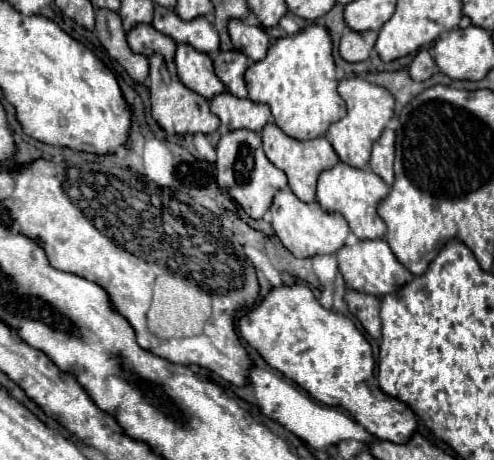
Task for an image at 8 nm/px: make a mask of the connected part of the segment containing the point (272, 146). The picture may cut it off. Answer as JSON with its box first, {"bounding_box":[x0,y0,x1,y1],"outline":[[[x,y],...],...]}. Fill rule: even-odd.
{"bounding_box":[261,122,339,202],"outline":[[[269,122],[263,132],[261,132],[261,138],[263,138],[263,150],[267,154],[267,158],[287,174],[289,178],[289,188],[293,190],[293,194],[301,200],[301,202],[315,202],[315,188],[317,188],[317,178],[323,170],[329,170],[333,168],[335,164],[339,164],[339,158],[333,150],[333,146],[327,142],[325,136],[321,138],[313,138],[313,140],[295,140],[295,138],[289,138],[283,134],[283,130]]]}

